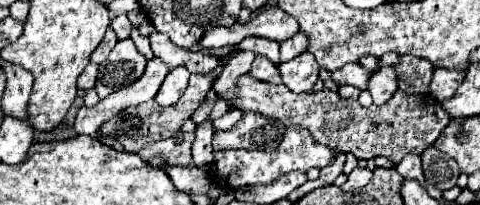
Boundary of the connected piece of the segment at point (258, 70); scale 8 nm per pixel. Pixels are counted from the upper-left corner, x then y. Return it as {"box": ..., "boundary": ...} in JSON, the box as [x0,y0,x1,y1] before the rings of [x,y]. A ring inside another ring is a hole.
{"box":[250,56,280,84],"boundary":[[[256,56],[250,74],[256,80],[262,82],[272,82],[272,84],[280,84],[280,74],[278,74],[278,66],[274,66],[270,60],[266,60],[264,56]]]}

